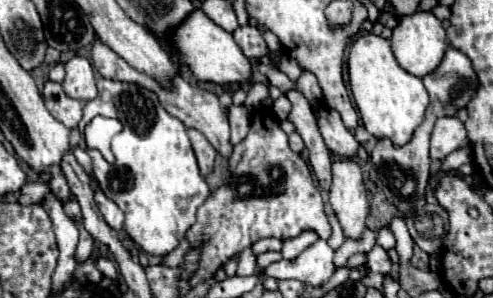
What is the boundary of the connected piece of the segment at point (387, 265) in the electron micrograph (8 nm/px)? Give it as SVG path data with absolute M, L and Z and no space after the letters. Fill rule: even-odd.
M376 245L374 249L370 249L366 253L366 257L368 257L366 265L368 265L368 269L372 273L390 273L392 271L392 261L390 261L386 249L382 249L380 245Z

